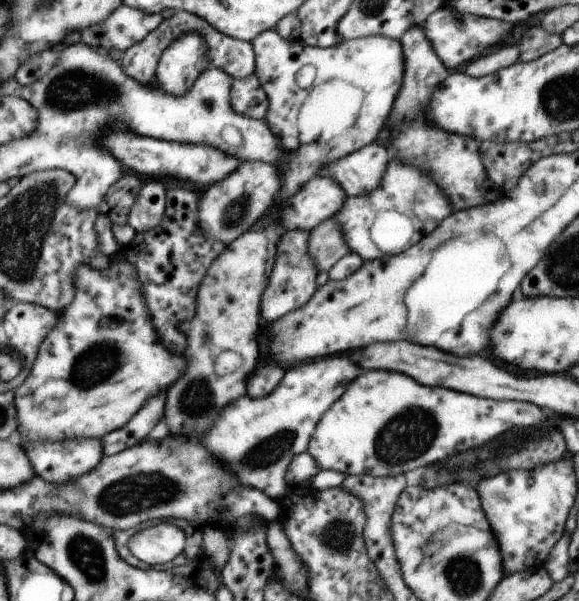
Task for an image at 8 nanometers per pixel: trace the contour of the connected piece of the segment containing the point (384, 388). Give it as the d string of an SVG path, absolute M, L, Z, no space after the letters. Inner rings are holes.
M365 372L342 394L343 402L334 402L335 410L327 410L311 437L308 453L322 470L339 471L346 475L396 477L409 470L439 464L454 454L489 443L515 427L541 426L550 416L542 407L527 401L496 401L447 389L430 387L405 374Z

